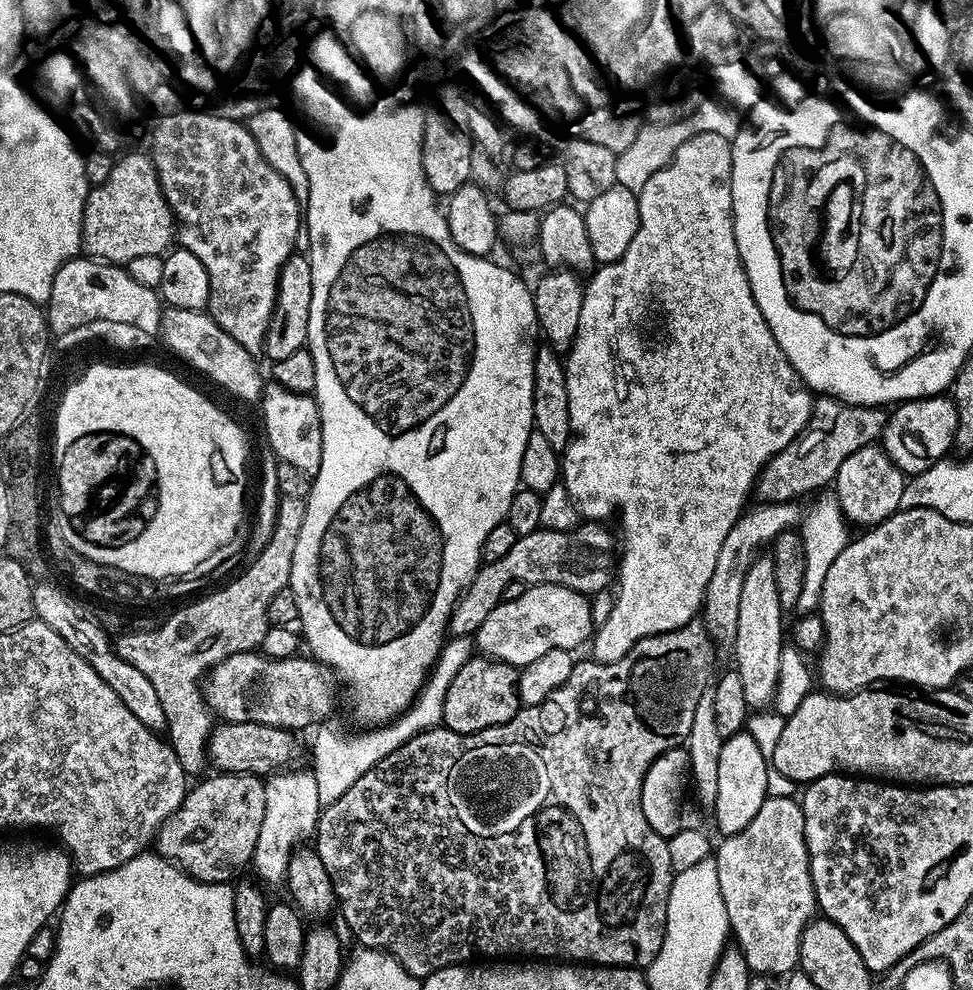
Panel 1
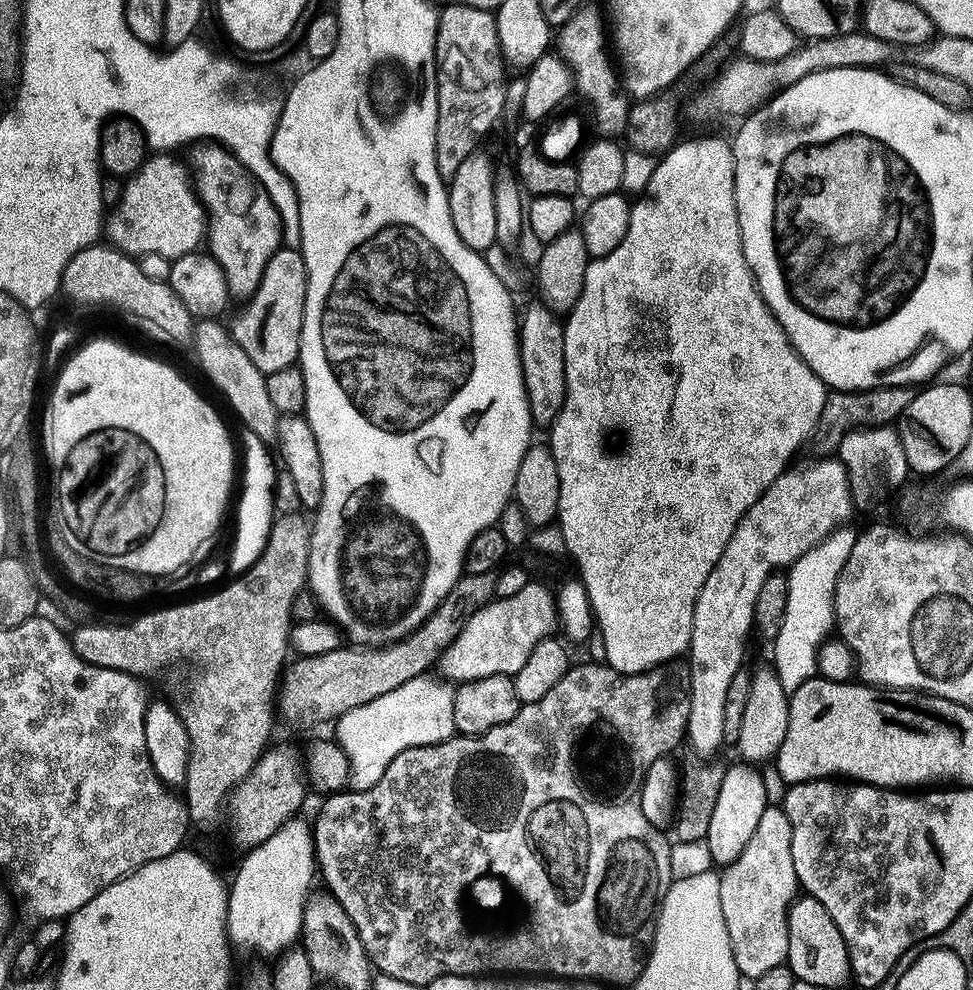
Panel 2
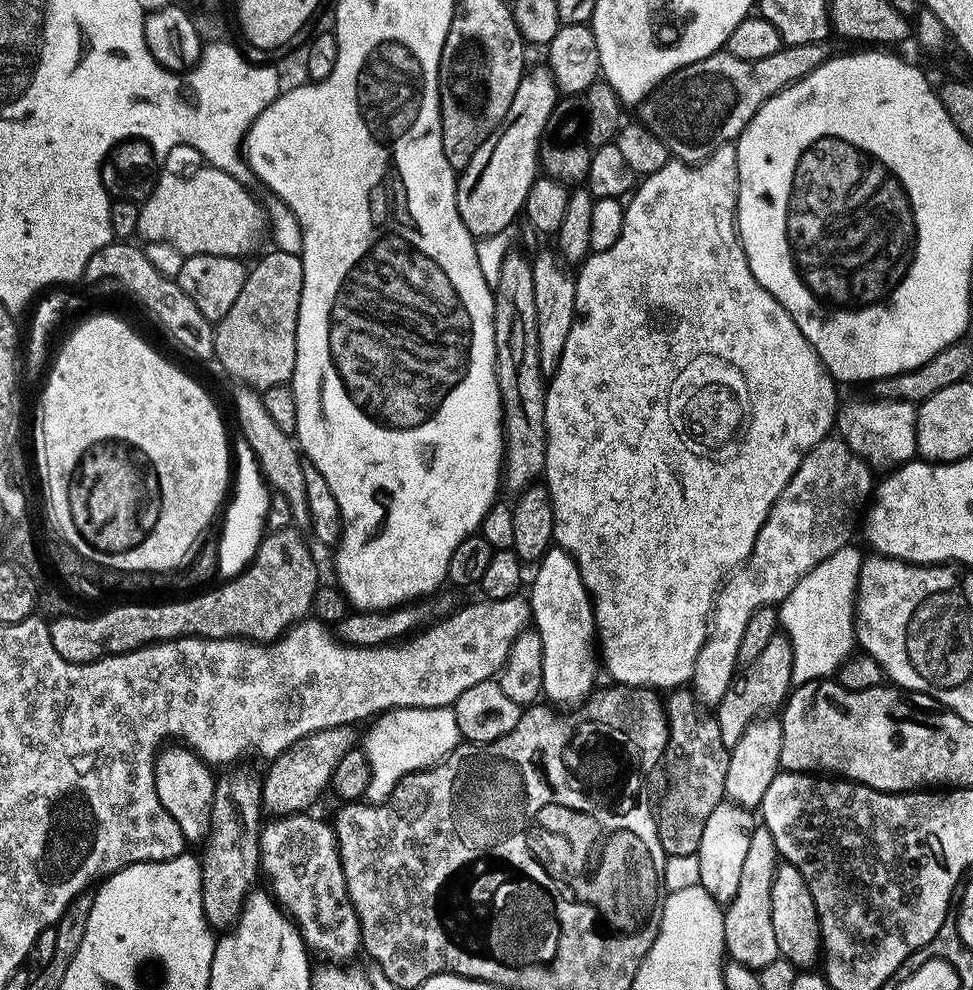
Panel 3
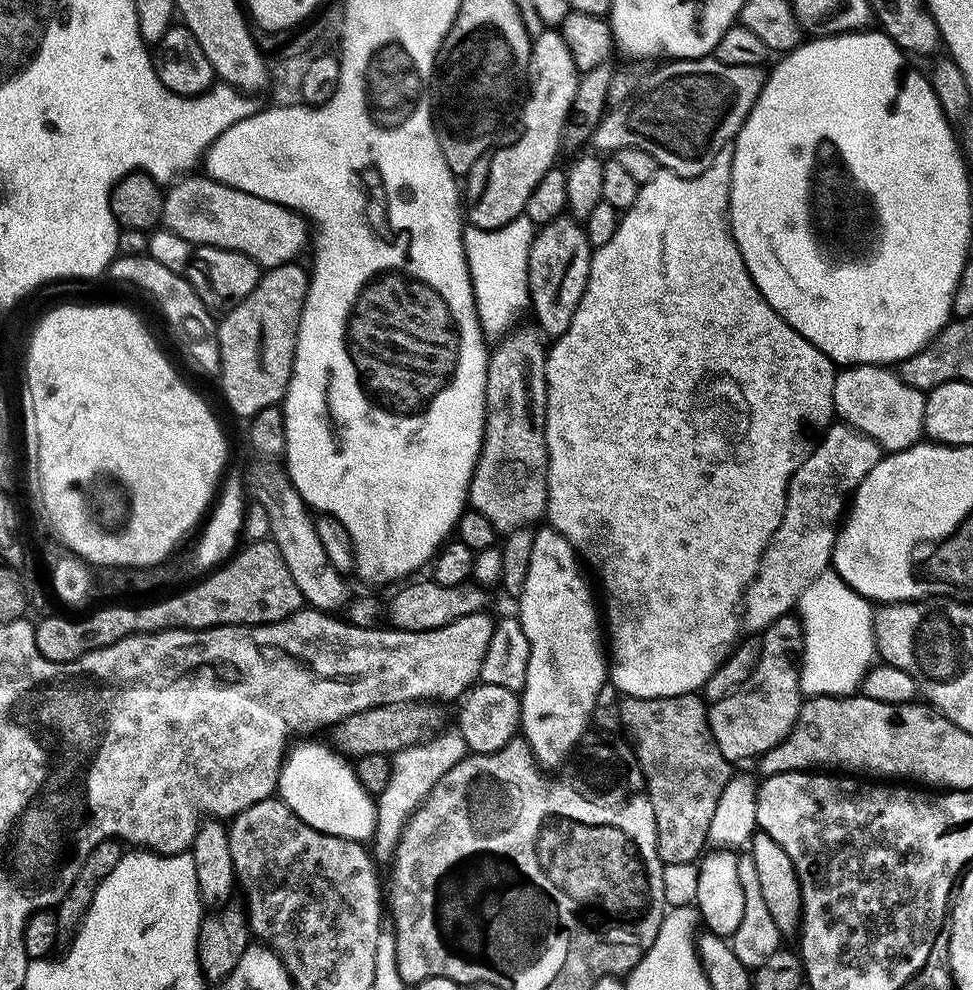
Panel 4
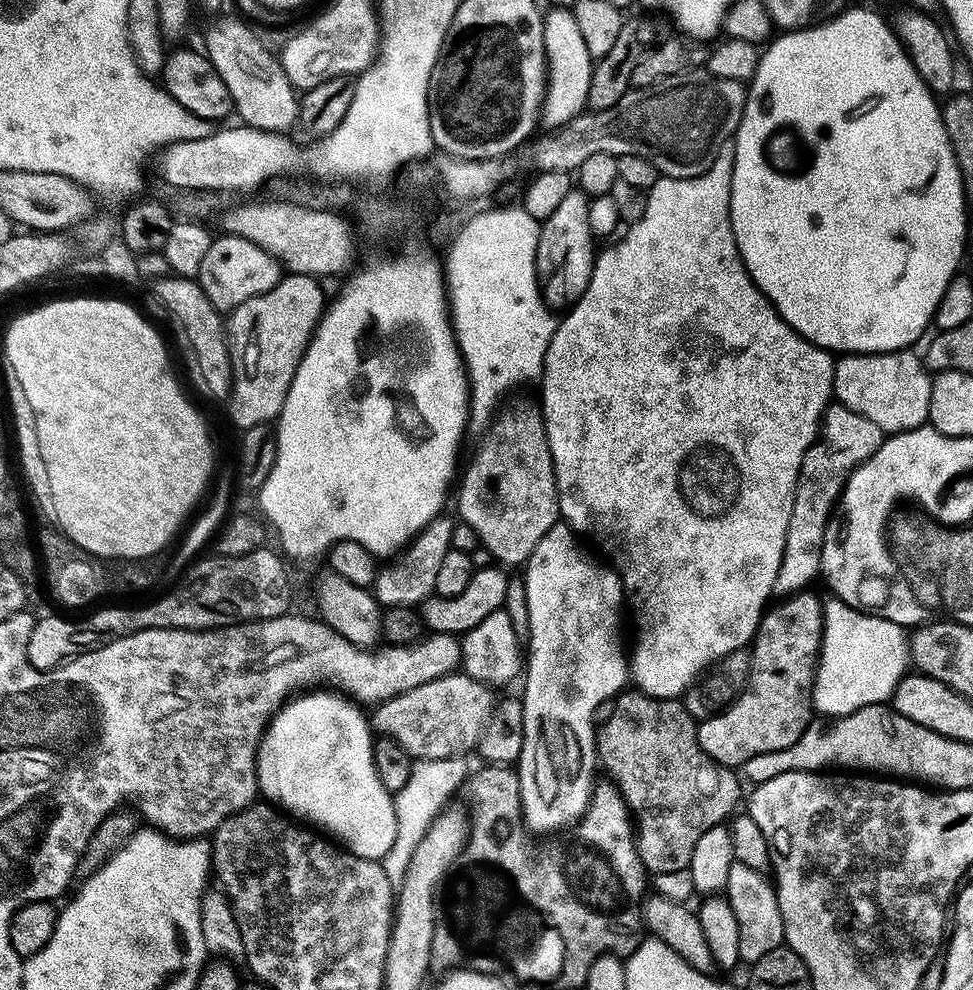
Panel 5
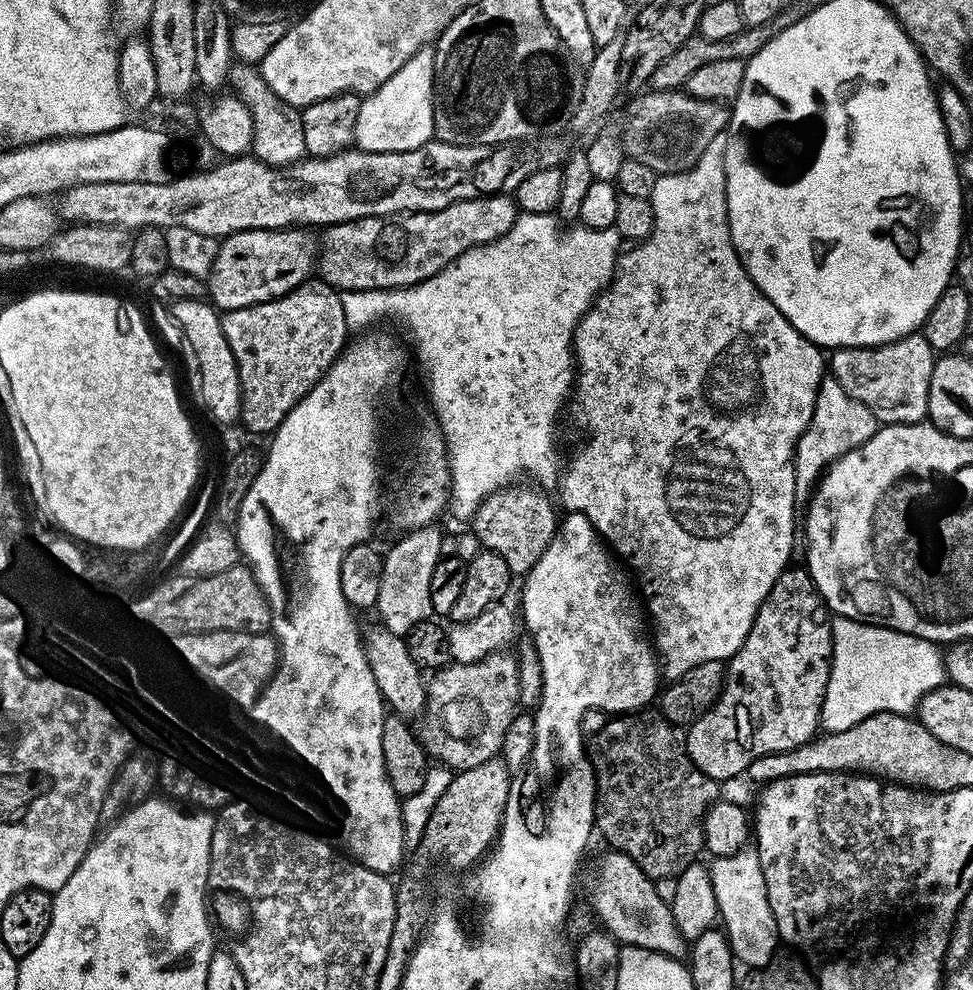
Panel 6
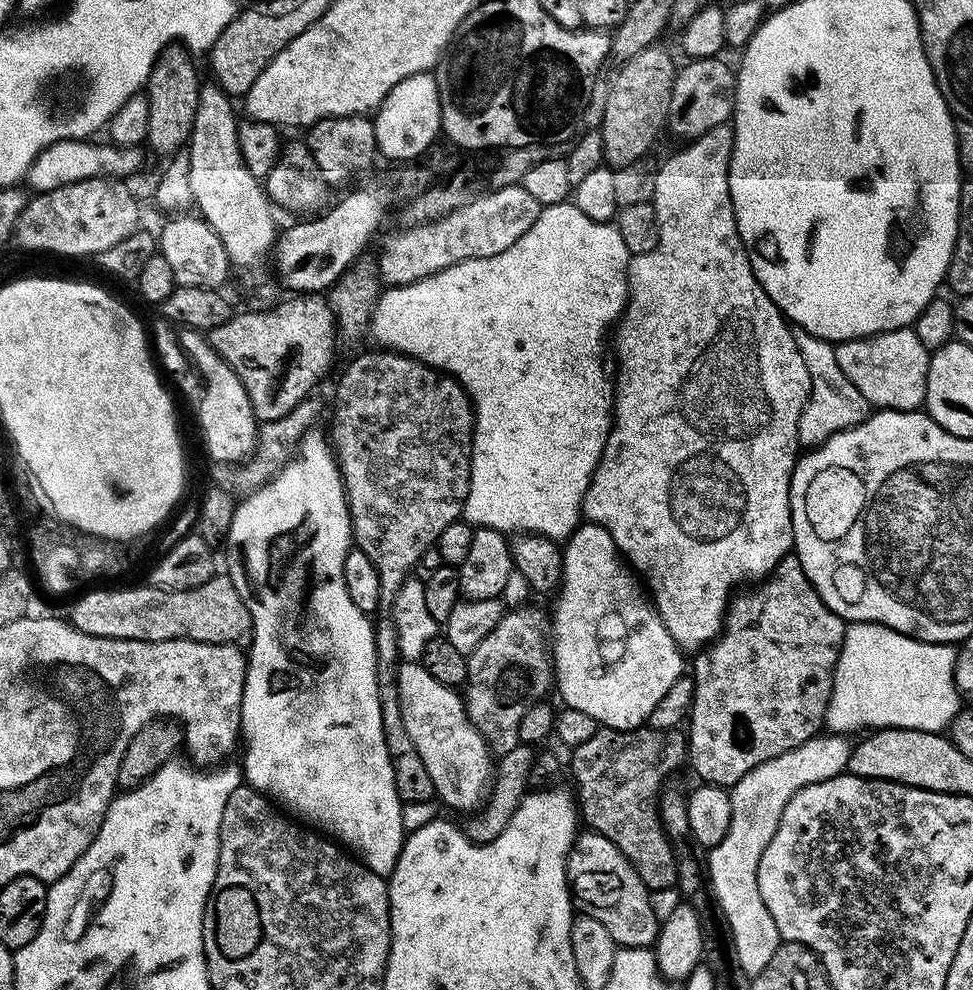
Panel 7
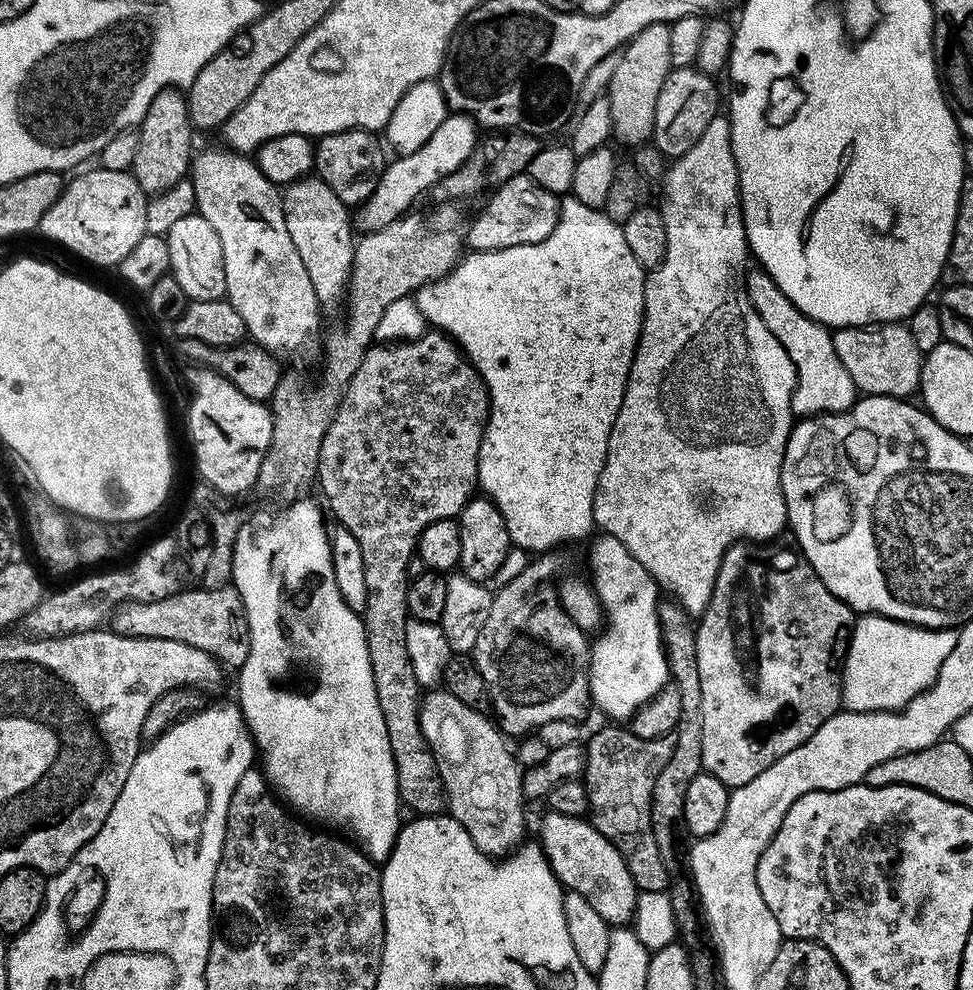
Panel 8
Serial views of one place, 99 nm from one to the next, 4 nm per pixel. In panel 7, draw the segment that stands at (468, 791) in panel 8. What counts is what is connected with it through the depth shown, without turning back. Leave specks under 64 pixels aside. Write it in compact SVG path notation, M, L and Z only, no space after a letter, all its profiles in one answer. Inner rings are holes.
M404 662L397 667L396 689L406 734L410 734L410 742L414 742L422 757L426 774L434 782L439 803L449 804L460 812L479 809L494 784L494 753L468 717L461 693L434 678L420 662Z

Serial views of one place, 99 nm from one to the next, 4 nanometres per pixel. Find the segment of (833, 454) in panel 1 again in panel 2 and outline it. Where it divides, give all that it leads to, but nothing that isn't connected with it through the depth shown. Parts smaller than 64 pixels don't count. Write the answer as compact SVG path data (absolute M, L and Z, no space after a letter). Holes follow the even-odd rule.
M903 384L902 386L886 386L885 388L867 388L857 392L829 391L824 397L824 409L816 423L816 431L811 437L811 447L816 447L820 454L832 454L837 451L846 438L856 428L883 428L892 426L900 419L900 415L914 402L917 389Z

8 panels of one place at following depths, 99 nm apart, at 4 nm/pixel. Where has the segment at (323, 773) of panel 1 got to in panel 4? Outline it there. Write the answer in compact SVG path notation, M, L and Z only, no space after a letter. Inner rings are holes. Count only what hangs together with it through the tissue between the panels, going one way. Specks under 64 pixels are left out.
M451 731L439 733L393 755L390 780L376 798L376 830L372 839L372 856L377 863L386 864L391 861L405 822L420 807L439 778L446 774L446 771L456 767L456 764L468 754L465 740L459 731Z

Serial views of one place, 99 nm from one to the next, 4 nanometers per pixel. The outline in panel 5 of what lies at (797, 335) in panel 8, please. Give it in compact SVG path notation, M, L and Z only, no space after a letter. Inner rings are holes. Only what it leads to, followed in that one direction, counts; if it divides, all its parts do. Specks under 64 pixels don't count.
M839 402L829 403L824 410L824 419L820 421L820 430L815 444L809 448L804 456L804 461L800 467L800 483L796 486L796 501L794 510L790 514L790 526L786 534L786 546L784 547L784 557L778 570L775 591L780 594L791 594L794 592L803 592L809 587L808 584L815 576L821 575L820 570L820 548L824 544L824 533L829 527L828 515L832 512L832 507L837 507L841 499L844 485L848 483L852 471L860 464L866 463L868 459L883 446L886 439L886 433L874 426L868 418L850 410L846 405Z

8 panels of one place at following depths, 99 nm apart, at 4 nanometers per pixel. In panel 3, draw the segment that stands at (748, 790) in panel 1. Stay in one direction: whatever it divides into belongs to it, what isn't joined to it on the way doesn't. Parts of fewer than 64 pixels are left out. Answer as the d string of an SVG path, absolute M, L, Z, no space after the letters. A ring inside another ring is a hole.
M721 802L714 814L706 818L706 826L702 829L702 842L698 842L695 855L701 875L699 885L721 906L727 905L728 901L734 898L734 894L740 892L740 883L746 875L746 858L753 851L750 846L754 827L752 816L753 813L747 808L741 808L740 805L731 802Z

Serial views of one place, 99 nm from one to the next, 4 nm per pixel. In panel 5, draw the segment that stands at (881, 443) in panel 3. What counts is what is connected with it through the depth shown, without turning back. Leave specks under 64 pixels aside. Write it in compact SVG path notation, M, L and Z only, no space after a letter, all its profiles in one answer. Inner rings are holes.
M915 351L844 354L835 361L832 391L839 403L862 414L886 434L909 432L929 423L930 394L934 380Z

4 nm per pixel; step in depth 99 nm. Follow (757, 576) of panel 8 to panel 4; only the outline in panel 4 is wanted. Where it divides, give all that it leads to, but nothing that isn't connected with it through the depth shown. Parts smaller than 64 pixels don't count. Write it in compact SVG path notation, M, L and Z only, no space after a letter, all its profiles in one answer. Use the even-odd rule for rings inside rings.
M796 614L780 616L764 629L759 637L762 654L758 658L758 666L754 666L754 674L746 678L746 682L734 694L715 701L708 710L708 725L714 734L714 742L718 742L718 750L729 762L758 758L766 750L778 746L790 734L796 725L796 715L800 712L802 693L800 690L800 669L798 658L804 654L804 627Z

